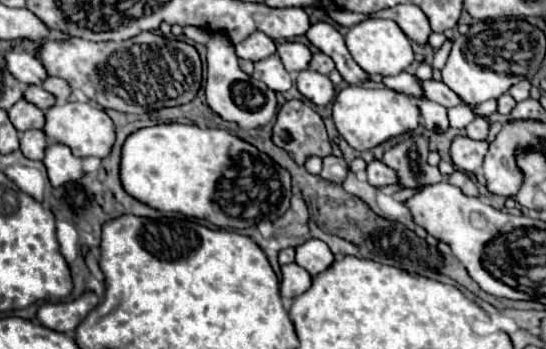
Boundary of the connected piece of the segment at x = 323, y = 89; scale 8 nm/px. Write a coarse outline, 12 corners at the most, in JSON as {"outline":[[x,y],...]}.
{"outline":[[312,69],[298,73],[296,87],[314,105],[336,95],[332,81]]}

